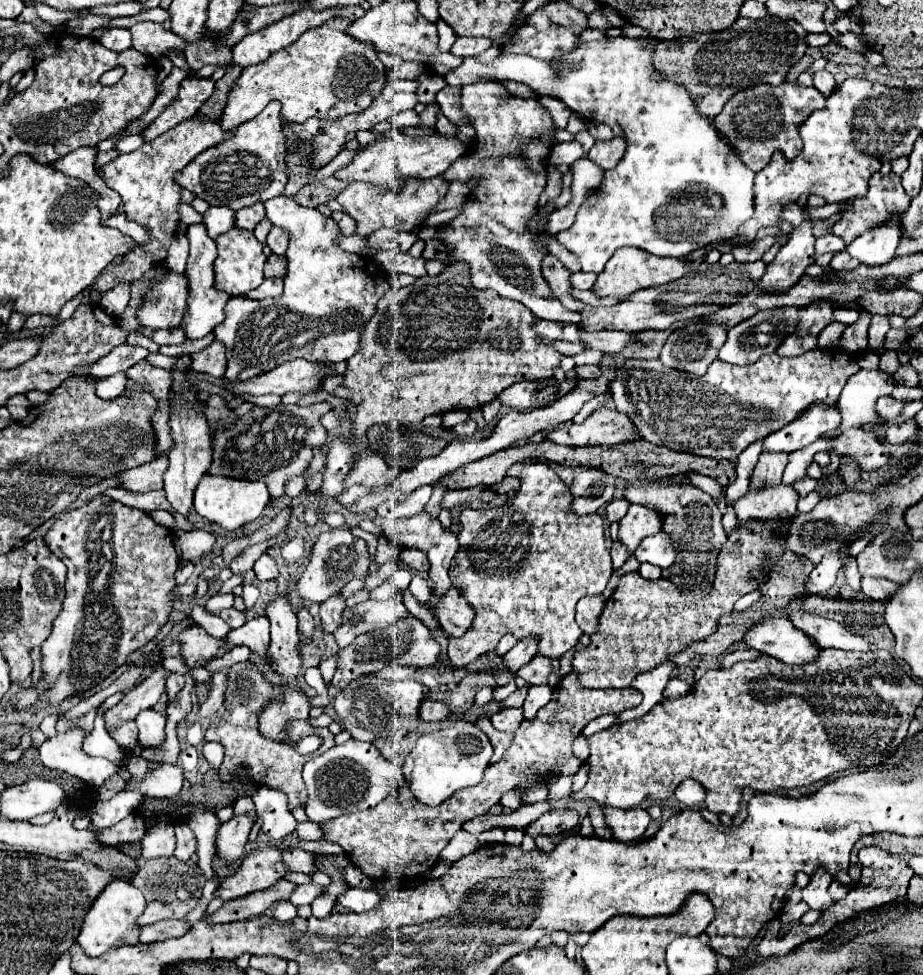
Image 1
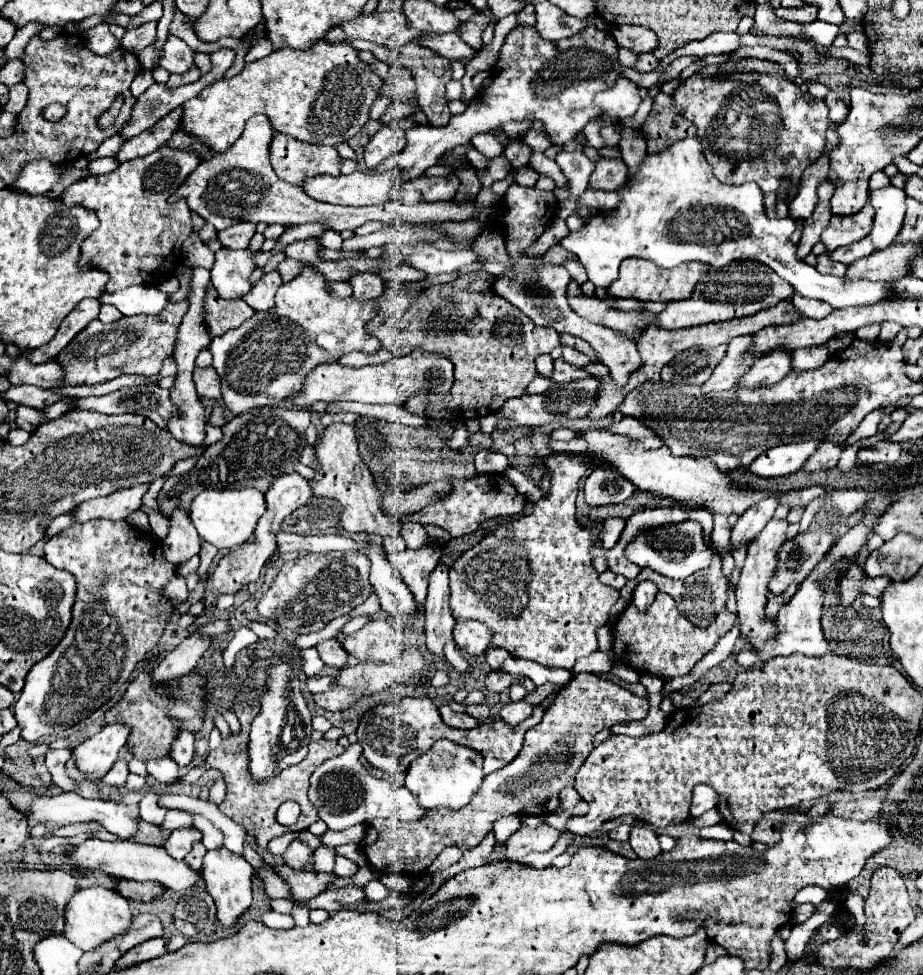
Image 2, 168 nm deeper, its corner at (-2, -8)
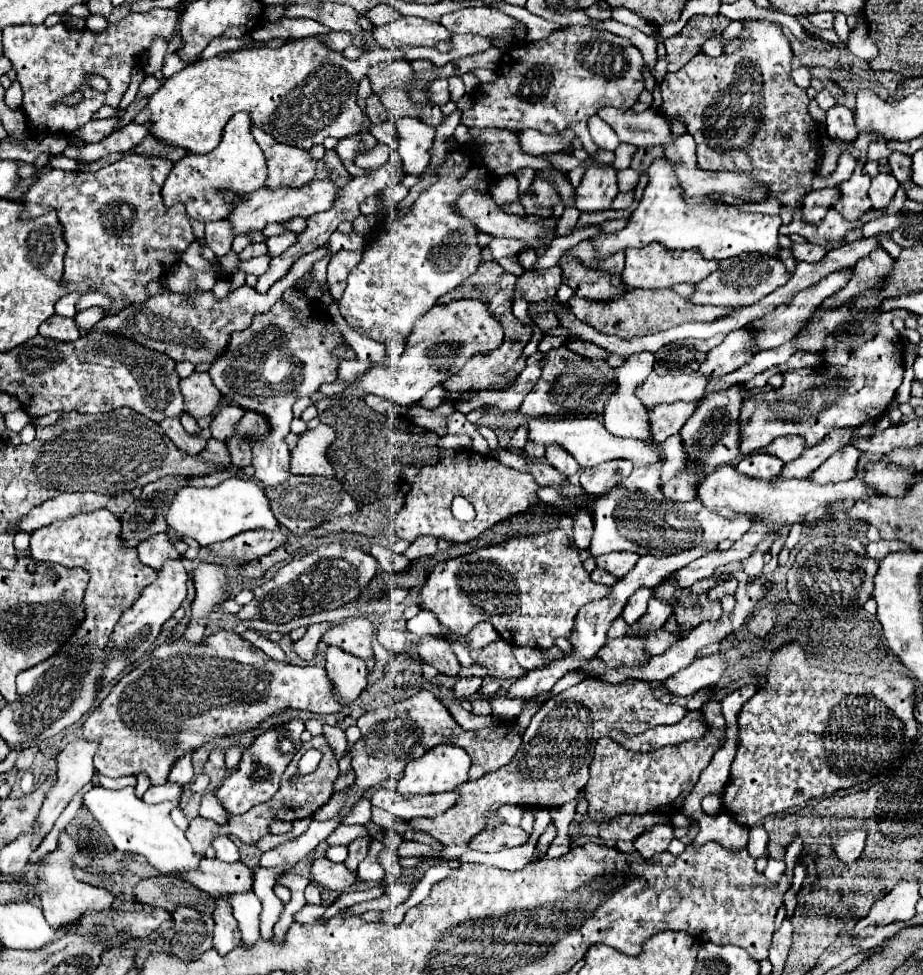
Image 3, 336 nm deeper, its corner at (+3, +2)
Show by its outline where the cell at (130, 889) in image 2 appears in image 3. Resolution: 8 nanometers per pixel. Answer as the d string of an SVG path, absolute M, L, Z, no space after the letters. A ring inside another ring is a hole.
M158 875L158 877L142 879L134 887L134 895L136 895L138 903L162 907L166 911L174 911L178 905L188 905L188 907L196 907L202 913L210 915L214 909L212 895L206 895L200 889L196 889L176 877Z

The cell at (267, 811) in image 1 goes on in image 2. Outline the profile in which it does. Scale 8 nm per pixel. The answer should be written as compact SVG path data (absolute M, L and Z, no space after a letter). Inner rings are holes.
M293 841L283 853L283 863L293 871L307 871L313 863L313 851L315 849L311 849L309 845L303 845L301 841Z

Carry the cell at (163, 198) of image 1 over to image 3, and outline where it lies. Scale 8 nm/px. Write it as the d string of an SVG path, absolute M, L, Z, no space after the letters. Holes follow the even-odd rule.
M128 153L120 161L94 173L50 169L40 175L40 179L24 195L24 203L52 207L58 211L58 219L64 225L64 241L68 243L64 261L64 281L68 283L68 291L84 291L88 285L98 285L100 293L116 299L114 311L110 313L118 313L130 303L148 299L148 293L144 291L146 283L166 275L170 267L180 261L194 235L184 205L166 207L160 197L160 189L172 167L174 163L164 161L162 157L140 157L138 153Z

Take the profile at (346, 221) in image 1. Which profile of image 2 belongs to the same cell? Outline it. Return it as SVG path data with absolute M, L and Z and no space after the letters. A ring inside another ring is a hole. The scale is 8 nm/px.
M325 231L323 235L317 237L319 245L321 247L327 247L327 249L339 249L341 243L343 243L343 237L339 233L333 233L333 231Z

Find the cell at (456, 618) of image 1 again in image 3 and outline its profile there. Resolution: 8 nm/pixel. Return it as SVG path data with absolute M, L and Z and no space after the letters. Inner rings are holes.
M482 621L482 623L474 625L474 629L464 637L464 641L470 649L482 649L482 647L490 645L496 639L500 639L500 635L494 631L492 623L488 623L488 621L486 623Z

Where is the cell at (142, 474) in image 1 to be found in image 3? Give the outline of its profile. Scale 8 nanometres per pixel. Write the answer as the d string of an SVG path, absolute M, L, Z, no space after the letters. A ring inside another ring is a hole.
M60 493L54 499L48 499L46 503L34 507L30 515L22 517L16 523L16 531L36 531L44 525L50 525L52 521L84 513L84 511L94 511L106 507L114 497L108 493Z

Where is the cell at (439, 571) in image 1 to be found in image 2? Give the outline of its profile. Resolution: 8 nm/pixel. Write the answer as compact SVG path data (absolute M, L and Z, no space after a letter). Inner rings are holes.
M437 565L429 577L429 593L425 601L425 637L427 649L433 655L445 657L443 647L447 641L453 639L455 619L449 611L449 567Z

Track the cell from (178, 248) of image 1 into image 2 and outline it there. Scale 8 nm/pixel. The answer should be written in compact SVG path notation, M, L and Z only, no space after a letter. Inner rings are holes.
M135 285L127 287L115 293L103 293L99 297L99 303L115 305L123 315L159 315L159 311L167 305L169 297L165 297L161 291L154 286Z

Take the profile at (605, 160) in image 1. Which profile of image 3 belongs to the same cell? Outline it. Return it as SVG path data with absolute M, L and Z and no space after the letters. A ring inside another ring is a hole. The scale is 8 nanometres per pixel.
M612 165L588 167L576 187L576 207L580 211L604 211L610 209L616 195L616 169Z

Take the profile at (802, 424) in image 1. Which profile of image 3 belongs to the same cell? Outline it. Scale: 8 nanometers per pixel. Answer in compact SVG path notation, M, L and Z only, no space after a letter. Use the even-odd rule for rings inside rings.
M750 453L748 457L742 457L742 461L736 465L740 473L756 479L774 479L780 475L780 469L784 467L782 459L770 453Z

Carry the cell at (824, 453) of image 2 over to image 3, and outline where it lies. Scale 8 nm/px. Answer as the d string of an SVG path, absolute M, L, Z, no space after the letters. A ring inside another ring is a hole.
M780 437L760 451L766 451L770 455L780 457L784 463L790 463L796 457L800 457L800 453L804 453L804 441L800 441L800 437Z

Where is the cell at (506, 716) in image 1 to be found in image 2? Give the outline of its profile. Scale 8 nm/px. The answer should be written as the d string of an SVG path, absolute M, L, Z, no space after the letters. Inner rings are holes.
M521 699L521 701L511 701L511 703L507 703L507 705L501 709L501 719L503 719L505 723L509 723L509 725L517 725L517 723L525 721L525 717L531 715L533 707L535 707L535 705L527 703L525 699Z

